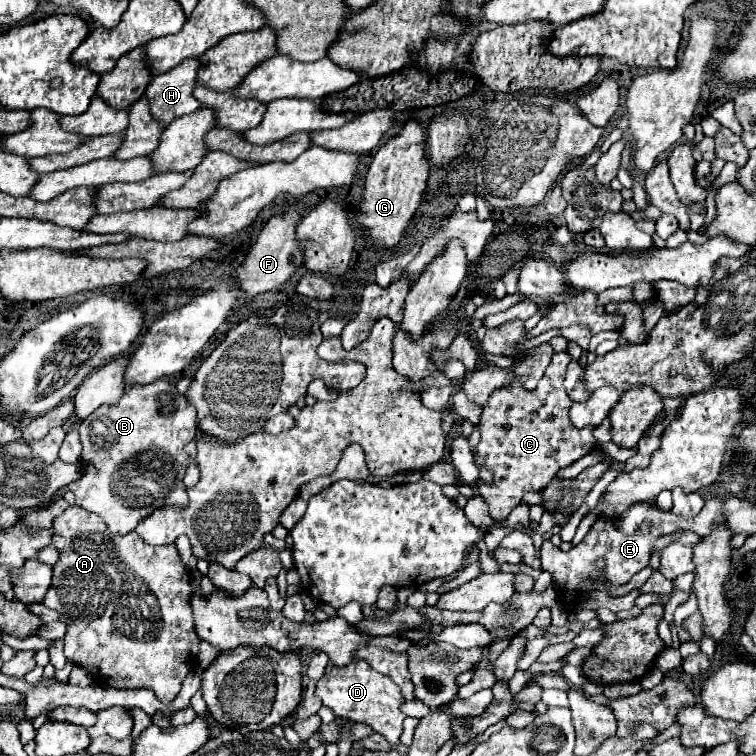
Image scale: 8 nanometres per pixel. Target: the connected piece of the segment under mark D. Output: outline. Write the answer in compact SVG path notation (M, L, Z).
M364 659L352 661L350 665L344 665L344 667L336 667L336 665L328 663L324 675L318 679L316 695L322 699L322 703L326 707L330 707L334 711L336 717L344 717L344 719L350 719L356 723L366 723L376 733L384 735L390 741L390 745L400 743L402 721L406 719L406 715L400 711L400 707L404 705L406 699L402 697L400 687L388 675L374 671Z

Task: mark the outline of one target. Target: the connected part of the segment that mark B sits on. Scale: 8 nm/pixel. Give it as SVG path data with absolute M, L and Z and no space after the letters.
M158 379L150 385L134 385L126 389L122 399L116 405L102 405L92 415L80 421L78 433L82 441L82 477L68 485L68 489L76 495L76 505L86 511L96 513L112 533L128 533L132 531L142 517L150 513L152 501L154 509L160 505L186 505L188 495L182 485L186 473L186 453L184 445L196 437L198 417L194 407L186 401L182 393L178 393L176 385Z

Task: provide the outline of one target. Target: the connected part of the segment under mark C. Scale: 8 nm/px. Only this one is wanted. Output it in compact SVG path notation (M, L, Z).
M566 351L554 353L534 391L528 391L520 385L520 379L514 377L510 385L494 389L482 409L478 423L480 443L474 451L474 463L490 469L494 473L494 481L484 483L478 479L474 489L484 497L490 517L496 521L506 519L506 515L522 501L524 493L544 489L560 467L574 463L598 447L594 439L596 427L586 425L584 429L578 429L568 417L574 401L568 397L562 383L570 361L572 359Z

